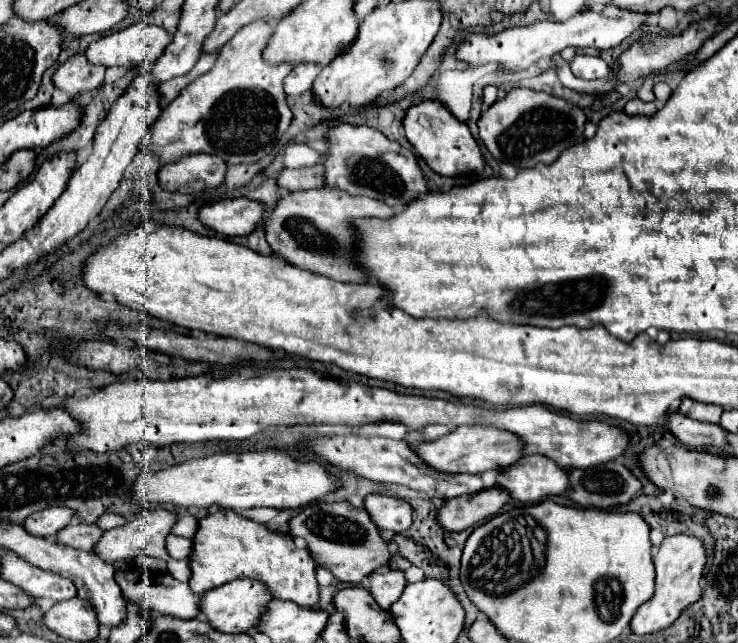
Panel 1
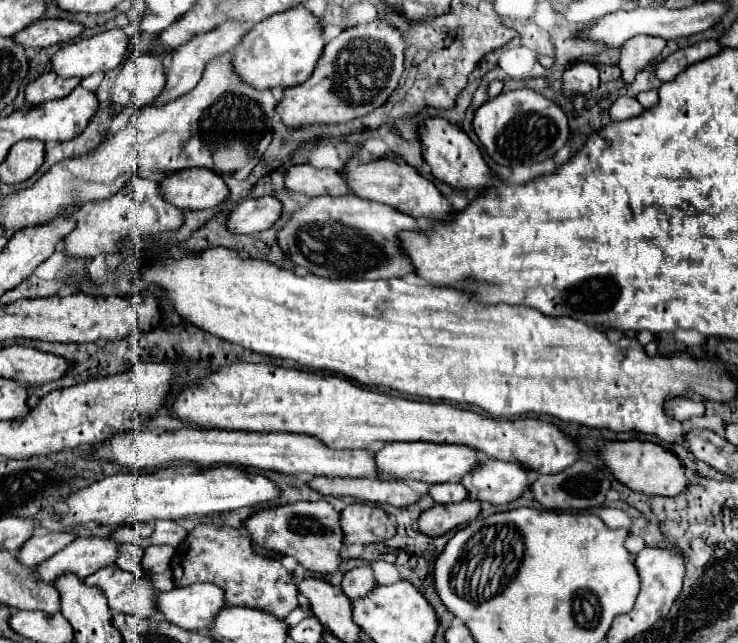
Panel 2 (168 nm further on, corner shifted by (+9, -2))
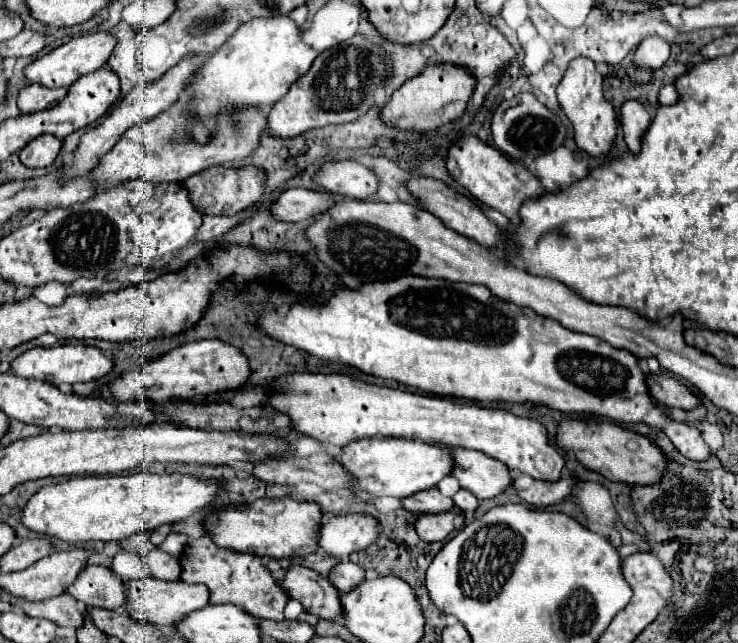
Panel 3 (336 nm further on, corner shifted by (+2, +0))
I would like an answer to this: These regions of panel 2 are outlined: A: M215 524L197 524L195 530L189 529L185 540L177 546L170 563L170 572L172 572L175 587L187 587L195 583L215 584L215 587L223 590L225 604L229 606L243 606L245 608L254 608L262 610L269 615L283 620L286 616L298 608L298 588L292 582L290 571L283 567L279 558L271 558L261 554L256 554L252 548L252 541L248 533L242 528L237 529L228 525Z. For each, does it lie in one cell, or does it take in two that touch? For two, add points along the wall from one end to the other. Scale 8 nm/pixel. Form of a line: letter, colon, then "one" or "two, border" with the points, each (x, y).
A: one

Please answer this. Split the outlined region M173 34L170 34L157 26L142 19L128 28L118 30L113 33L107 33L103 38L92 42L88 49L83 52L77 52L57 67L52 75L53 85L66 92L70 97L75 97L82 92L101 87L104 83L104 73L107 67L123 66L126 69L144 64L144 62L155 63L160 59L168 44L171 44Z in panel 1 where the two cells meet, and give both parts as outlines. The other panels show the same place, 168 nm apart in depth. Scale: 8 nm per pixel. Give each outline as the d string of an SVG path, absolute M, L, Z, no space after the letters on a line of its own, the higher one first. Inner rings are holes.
M142 19L128 28L118 30L113 33L107 33L103 38L100 38L96 42L92 42L88 49L85 50L85 57L92 64L103 65L107 67L123 66L126 69L144 64L144 62L155 63L160 59L164 50L166 50L168 44L171 44L173 34L170 34L157 26Z
M77 52L57 67L52 75L53 85L75 97L82 92L101 87L107 66L92 64L85 53Z

